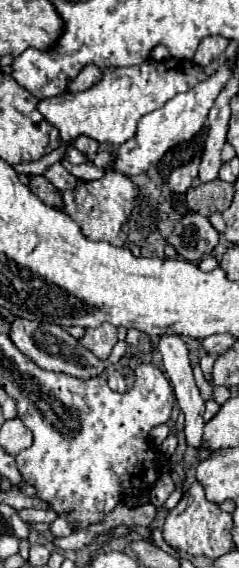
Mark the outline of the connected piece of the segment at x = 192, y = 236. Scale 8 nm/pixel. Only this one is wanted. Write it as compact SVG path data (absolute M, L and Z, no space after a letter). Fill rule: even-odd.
M186 214L166 238L170 246L174 246L176 254L182 260L198 264L204 256L212 254L218 244L218 232L202 214Z

